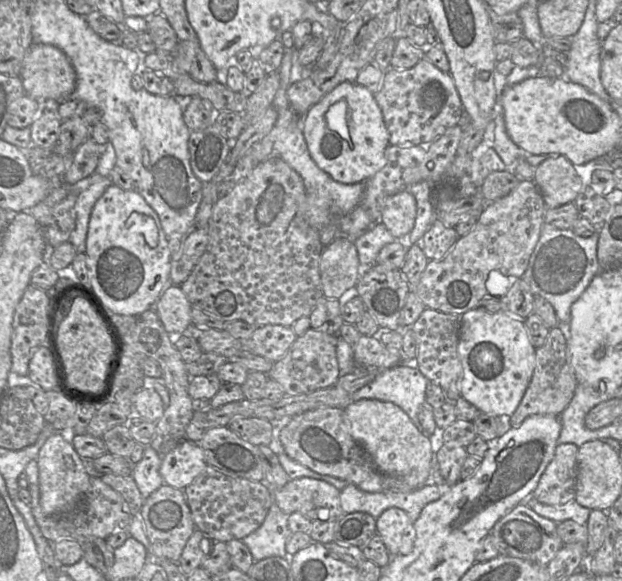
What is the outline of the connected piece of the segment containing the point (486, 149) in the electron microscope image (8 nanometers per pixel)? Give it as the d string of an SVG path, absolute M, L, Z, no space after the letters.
M493 120L484 130L482 140L472 151L471 169L467 176L464 176L459 182L459 186L466 187L467 184L473 184L479 190L485 178L494 171L504 171L507 166L495 151L495 124Z

